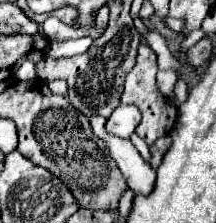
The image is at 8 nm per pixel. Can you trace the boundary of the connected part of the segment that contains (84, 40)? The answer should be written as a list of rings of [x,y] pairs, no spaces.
[[[81,37],[81,39],[67,39],[67,41],[51,41],[49,43],[49,55],[59,59],[59,57],[73,57],[79,53],[85,53],[91,47],[93,39],[91,37]]]

